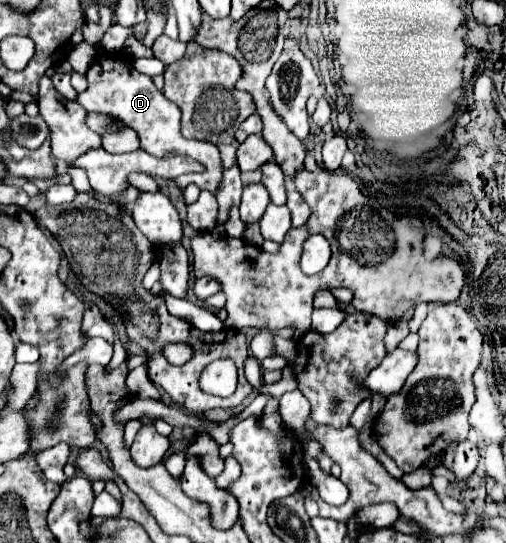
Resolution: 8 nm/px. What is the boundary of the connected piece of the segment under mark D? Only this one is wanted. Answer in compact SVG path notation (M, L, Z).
M103 53L97 57L97 65L91 65L87 71L87 89L79 93L77 101L89 109L89 111L101 111L101 113L113 113L115 117L121 117L135 133L139 135L141 149L155 157L169 157L169 155L189 155L195 161L203 163L208 169L208 176L177 177L175 183L179 187L187 187L189 183L195 183L199 189L207 189L211 193L217 191L217 185L221 181L221 159L219 149L213 143L205 141L189 141L183 139L179 133L179 119L181 111L175 103L171 103L151 81L149 75L139 73L131 67L131 59L127 55L111 55Z

